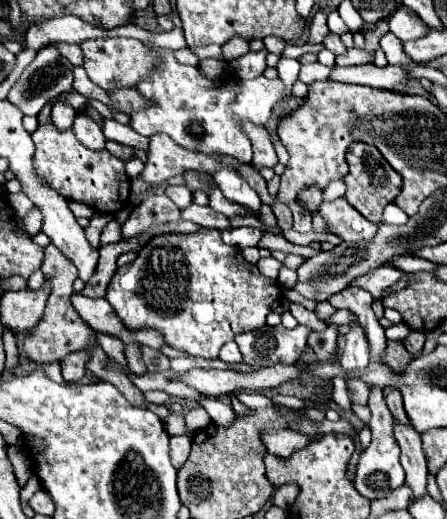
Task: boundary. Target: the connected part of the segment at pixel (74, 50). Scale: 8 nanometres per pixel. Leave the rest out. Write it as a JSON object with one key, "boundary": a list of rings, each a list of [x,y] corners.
{"boundary":[[[52,43],[52,47],[58,49],[58,53],[62,57],[66,57],[72,65],[82,65],[82,51],[78,45],[70,45],[70,43]]]}

